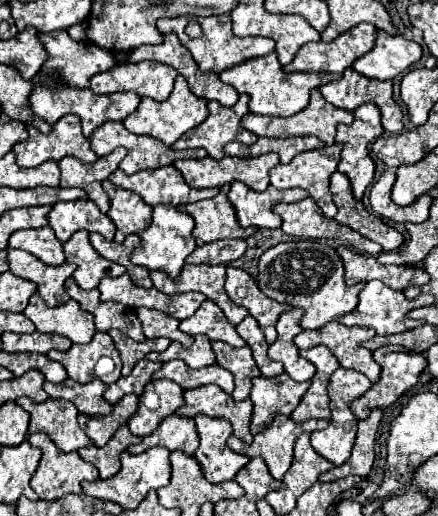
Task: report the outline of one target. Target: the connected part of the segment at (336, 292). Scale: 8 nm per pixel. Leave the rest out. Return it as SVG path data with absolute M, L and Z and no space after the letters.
M317 240L281 242L263 252L263 256L259 258L257 284L265 296L281 304L303 308L305 314L301 318L301 328L321 328L333 318L351 312L357 306L359 292L365 286L364 282L345 286L341 256L335 248Z

